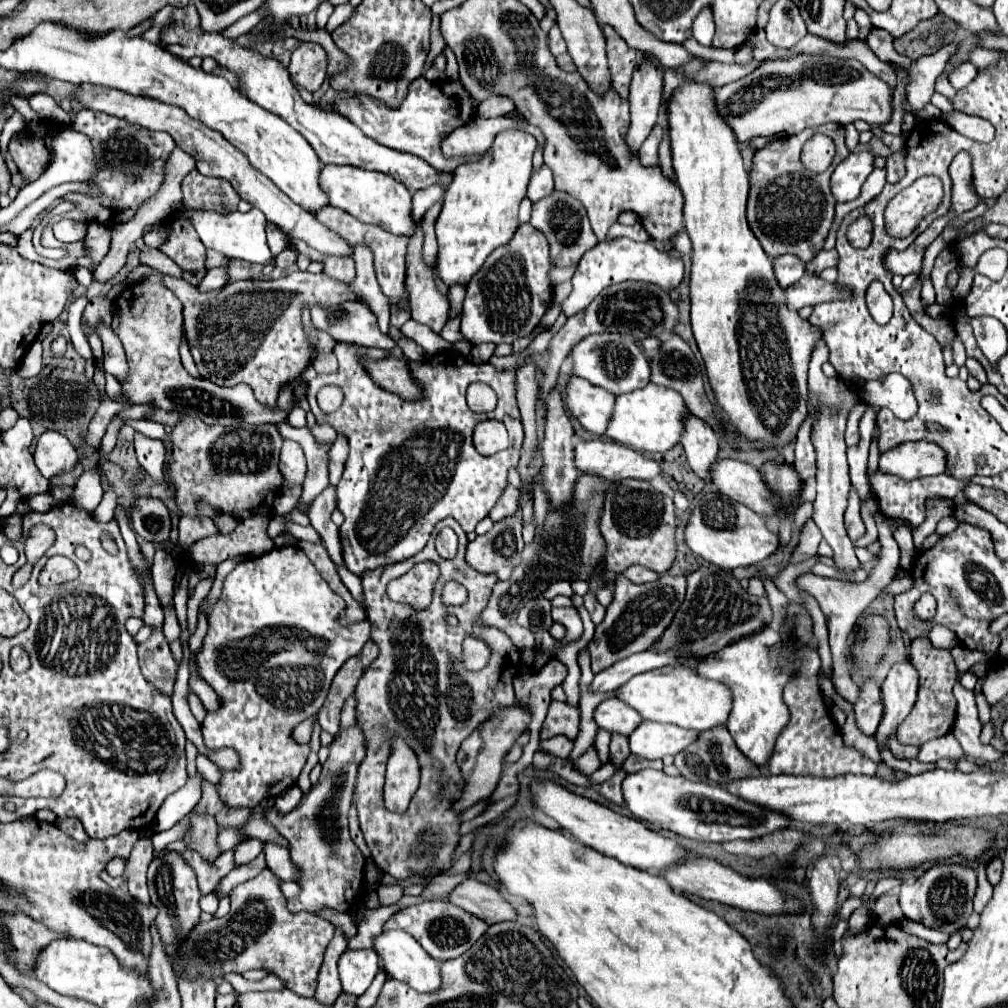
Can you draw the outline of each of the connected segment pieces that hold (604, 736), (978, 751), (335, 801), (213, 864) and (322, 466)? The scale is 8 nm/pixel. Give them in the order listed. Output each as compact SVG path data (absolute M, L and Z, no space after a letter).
M599 729L597 737L595 737L595 749L597 749L599 757L601 757L601 763L609 761L609 737L611 737L611 733L603 731L603 729Z
M957 683L953 689L953 695L959 705L953 735L961 743L965 755L975 757L975 759L983 759L987 763L997 761L1001 757L999 751L991 745L981 745L981 741L979 741L981 723L977 719L977 705L975 705L973 691L967 691L965 687L961 687L961 683Z
M357 727L343 731L331 743L329 759L323 763L319 783L303 795L301 803L289 811L279 813L275 807L265 811L265 819L289 841L291 859L301 867L303 877L299 881L301 895L289 899L291 911L317 913L321 907L333 907L337 911L349 911L359 899L363 889L363 863L365 857L349 837L347 811L351 807L351 795L355 787L355 771L365 755L365 741Z
M183 851L181 855L195 869L199 889L203 895L211 893L217 887L217 883L233 869L233 853L221 853L215 861L205 861L197 851Z
M287 421L275 423L275 427L281 433L281 437L299 441L303 451L305 451L305 457L307 457L307 475L305 475L305 481L303 481L303 493L301 493L299 503L295 505L295 509L299 513L303 513L303 509L309 503L313 503L313 499L325 487L329 487L329 479L327 479L327 451L329 451L329 447L317 445L317 441L313 439L311 431L305 429L305 427L301 427L301 429L299 427L291 427Z

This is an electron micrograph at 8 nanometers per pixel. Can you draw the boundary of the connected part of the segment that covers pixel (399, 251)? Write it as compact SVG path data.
M325 205L317 211L313 211L313 217L327 225L331 231L335 231L337 235L341 235L347 245L351 249L355 249L357 245L365 245L373 251L373 261L375 261L375 273L377 273L377 281L381 285L381 291L391 299L391 303L395 305L407 305L407 301L403 301L403 283L405 283L405 255L407 255L407 245L409 245L409 237L407 235L393 235L389 231L385 231L383 227L377 227L377 225L363 225L359 223L353 215L337 209L337 207L331 207L331 205Z

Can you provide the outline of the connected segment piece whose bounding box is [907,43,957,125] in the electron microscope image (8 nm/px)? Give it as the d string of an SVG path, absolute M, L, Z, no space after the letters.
M951 43L947 47L941 47L941 51L933 53L933 55L925 55L921 57L913 67L909 67L909 95L907 101L913 107L913 113L916 125L922 122L917 113L931 101L933 95L933 79L937 79L947 63L947 59L951 57L951 53L957 51L957 45Z

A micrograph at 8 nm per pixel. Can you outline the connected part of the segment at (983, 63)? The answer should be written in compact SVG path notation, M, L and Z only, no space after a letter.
M977 49L977 51L973 51L971 53L971 59L969 61L973 61L979 69L983 69L983 67L993 67L999 61L1001 51L993 50L993 49Z

